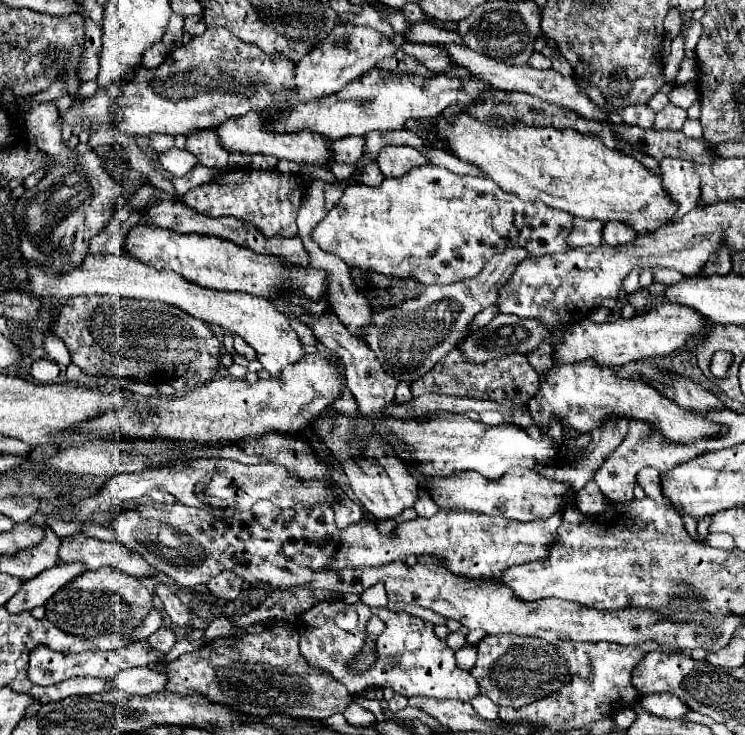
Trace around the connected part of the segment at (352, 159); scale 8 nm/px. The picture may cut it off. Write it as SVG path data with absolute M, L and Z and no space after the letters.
M358 136L342 138L342 140L336 140L336 142L332 144L332 148L334 148L334 162L356 164L356 162L362 158L364 138L358 138Z

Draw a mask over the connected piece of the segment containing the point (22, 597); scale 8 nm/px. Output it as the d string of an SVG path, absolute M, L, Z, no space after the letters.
M60 562L58 566L44 570L42 574L38 574L30 582L24 582L22 588L4 604L4 608L10 610L12 614L20 614L20 612L32 610L36 606L44 606L46 600L56 590L60 590L64 584L68 584L70 580L80 576L82 572L84 572L84 566L78 562L74 562L74 564Z

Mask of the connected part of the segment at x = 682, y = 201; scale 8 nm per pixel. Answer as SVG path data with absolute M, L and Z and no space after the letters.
M664 158L660 162L662 166L662 186L666 186L666 194L678 202L678 214L674 214L672 222L682 218L682 214L688 214L688 210L694 210L700 198L700 178L694 174L692 160L674 160Z

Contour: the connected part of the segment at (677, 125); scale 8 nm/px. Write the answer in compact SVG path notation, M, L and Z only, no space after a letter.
M674 104L664 106L660 112L656 112L656 130L682 130L682 124L686 120L686 110Z

